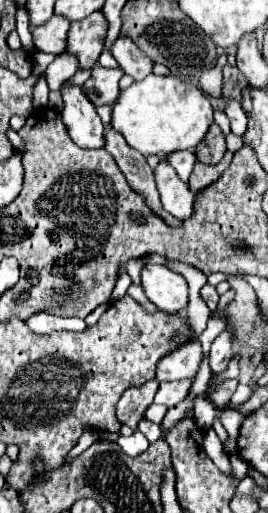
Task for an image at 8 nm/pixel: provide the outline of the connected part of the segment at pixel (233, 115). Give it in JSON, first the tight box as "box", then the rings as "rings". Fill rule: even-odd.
{"box":[224,102,248,134],"rings":[[[228,102],[226,108],[224,108],[226,116],[230,118],[230,128],[234,134],[244,134],[246,128],[248,128],[248,118],[244,114],[244,110],[240,108],[238,102]]]}

